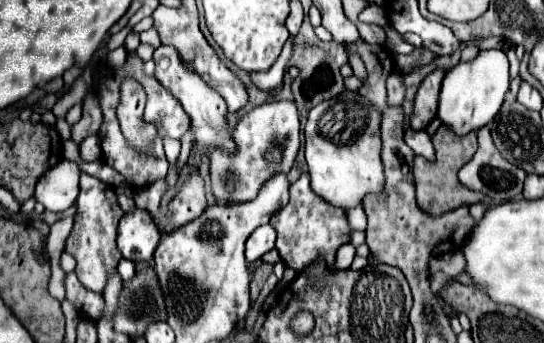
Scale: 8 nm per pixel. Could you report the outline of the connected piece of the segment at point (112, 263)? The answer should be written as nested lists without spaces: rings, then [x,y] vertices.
[[[82,174],[80,176],[80,188],[90,188],[90,202],[78,202],[76,204],[76,216],[74,216],[74,228],[66,240],[66,252],[76,258],[76,274],[84,288],[102,294],[108,282],[108,274],[116,270],[118,262],[122,260],[122,254],[116,248],[116,228],[118,220],[122,218],[122,208],[118,206],[116,192],[110,184],[104,184],[102,180]]]

